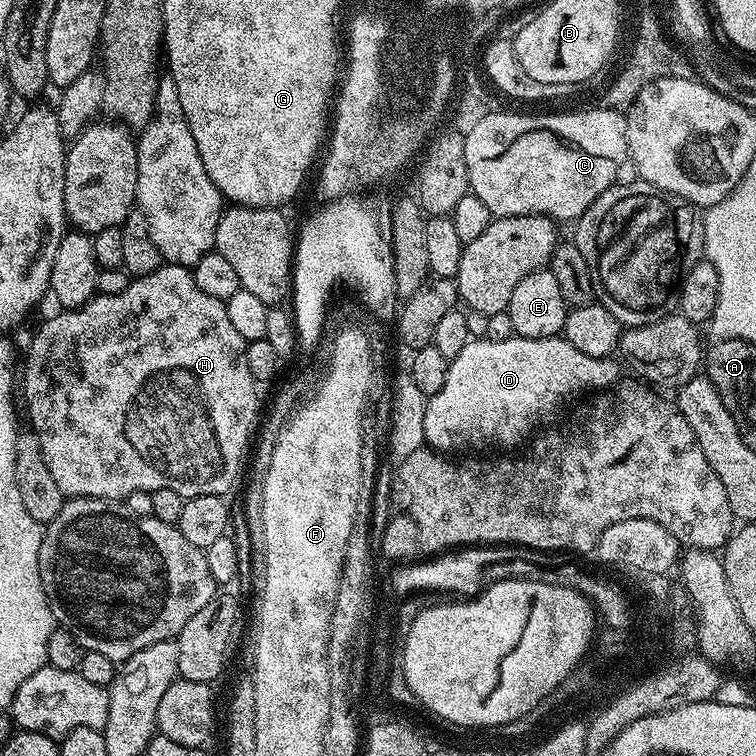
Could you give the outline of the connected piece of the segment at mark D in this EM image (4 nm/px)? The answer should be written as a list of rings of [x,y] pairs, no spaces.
[[[513,334],[508,340],[476,339],[477,338],[469,339],[468,344],[462,346],[462,354],[458,354],[458,358],[454,358],[449,363],[446,383],[442,385],[442,390],[438,390],[438,394],[428,397],[426,422],[424,423],[424,444],[441,454],[452,454],[455,448],[484,448],[487,444],[501,444],[501,446],[504,447],[501,449],[504,450],[511,449],[508,448],[511,444],[521,443],[520,445],[523,445],[525,441],[537,431],[535,428],[538,427],[539,424],[546,423],[571,396],[576,396],[579,392],[588,392],[591,388],[600,388],[596,390],[611,389],[613,385],[617,383],[617,381],[615,382],[616,375],[619,374],[621,368],[619,363],[617,363],[618,365],[615,364],[615,359],[607,356],[603,356],[602,358],[590,358],[590,354],[582,354],[582,350],[574,350],[574,346],[570,346],[570,342],[565,340],[563,335],[551,336],[550,338],[526,338],[525,336]]]

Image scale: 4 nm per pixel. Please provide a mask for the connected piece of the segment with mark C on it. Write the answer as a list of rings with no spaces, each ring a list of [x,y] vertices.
[[[597,112],[595,114],[574,114],[568,116],[563,114],[561,118],[552,116],[549,120],[527,120],[524,117],[517,116],[489,116],[483,123],[476,128],[475,132],[466,132],[464,145],[466,146],[466,174],[468,175],[468,186],[471,195],[482,198],[486,206],[492,211],[493,217],[502,216],[548,216],[551,220],[563,222],[575,222],[586,209],[592,205],[594,198],[598,198],[606,189],[617,183],[624,167],[624,161],[629,159],[628,155],[628,126],[622,124],[604,124],[606,118],[600,118],[604,114]]]

